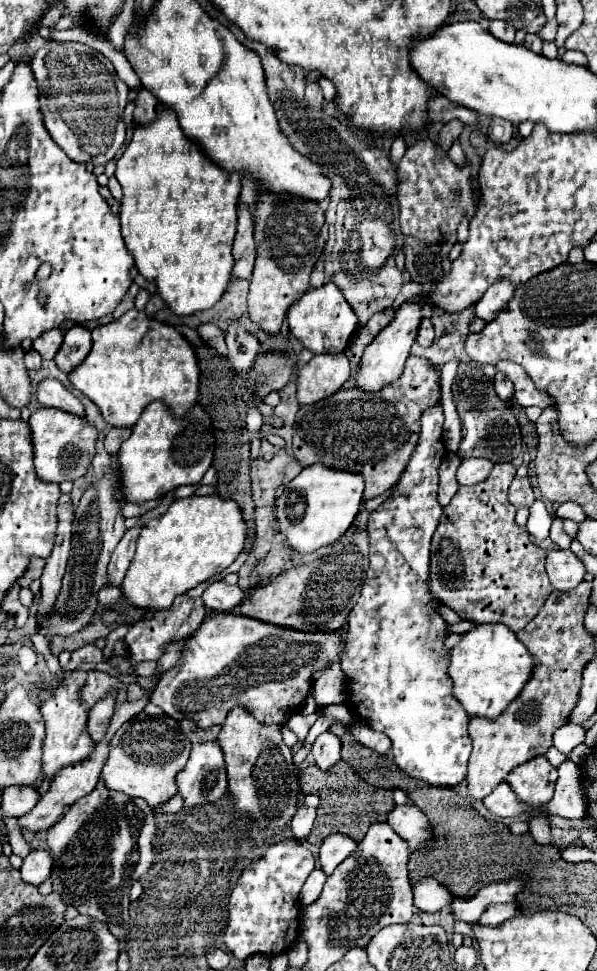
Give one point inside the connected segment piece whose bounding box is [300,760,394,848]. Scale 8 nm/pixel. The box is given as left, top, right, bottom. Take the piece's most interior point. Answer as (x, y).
(348, 805)

